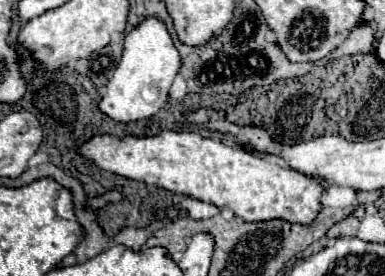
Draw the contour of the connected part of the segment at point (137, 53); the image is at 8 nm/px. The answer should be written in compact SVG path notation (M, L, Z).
M156 18L144 20L138 28L134 28L126 36L122 60L114 76L108 80L104 96L98 104L100 112L120 124L138 122L158 114L168 100L168 90L172 86L174 76L178 74L178 68L180 68L180 54L174 48L166 26Z

